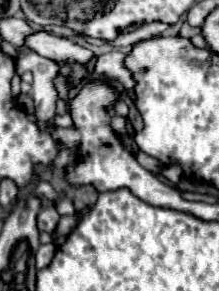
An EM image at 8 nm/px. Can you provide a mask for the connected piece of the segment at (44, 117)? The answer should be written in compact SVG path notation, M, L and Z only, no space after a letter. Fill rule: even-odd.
M30 52L22 58L16 58L16 70L18 74L30 70L34 74L34 82L32 82L32 98L34 98L34 106L36 106L36 118L38 118L38 126L42 130L46 130L46 122L50 118L54 118L54 110L56 110L56 100L58 100L58 90L56 90L56 76L60 72L60 64L44 58L36 52Z

